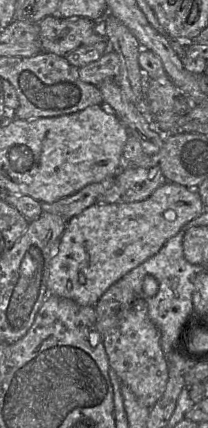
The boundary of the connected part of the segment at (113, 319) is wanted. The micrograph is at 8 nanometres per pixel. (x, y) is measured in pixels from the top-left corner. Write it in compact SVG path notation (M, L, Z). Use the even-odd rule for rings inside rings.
M122 277L101 296L94 309L109 367L115 370L122 384L133 392L137 400L151 409L165 392L168 370L160 333L149 318L146 299L134 294Z

